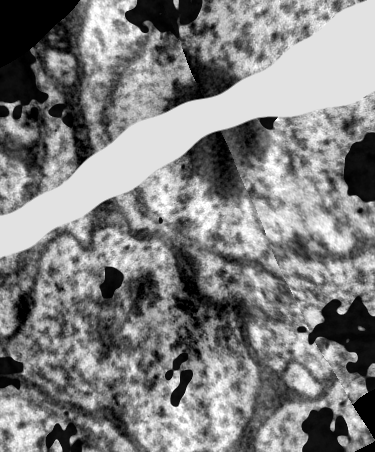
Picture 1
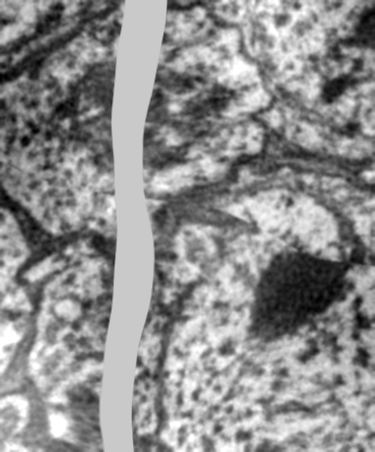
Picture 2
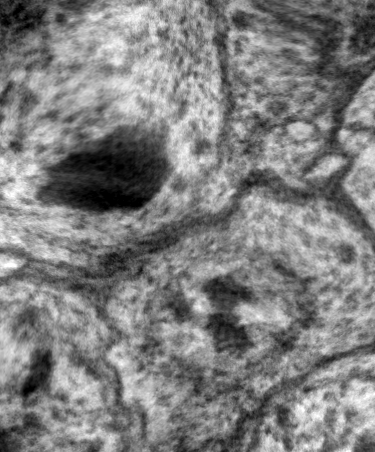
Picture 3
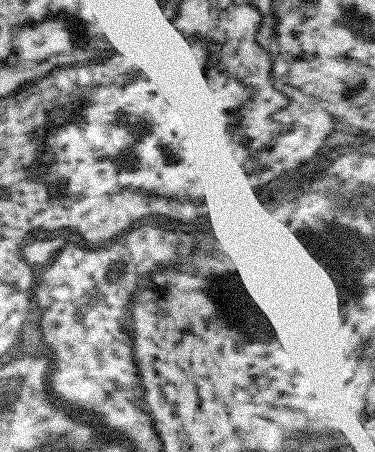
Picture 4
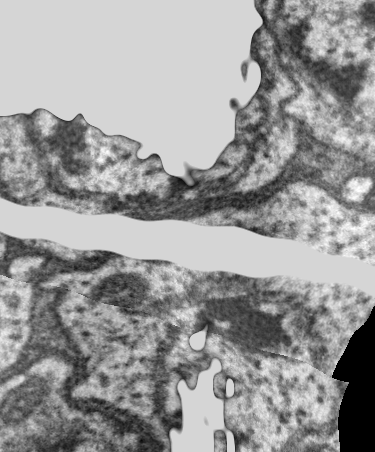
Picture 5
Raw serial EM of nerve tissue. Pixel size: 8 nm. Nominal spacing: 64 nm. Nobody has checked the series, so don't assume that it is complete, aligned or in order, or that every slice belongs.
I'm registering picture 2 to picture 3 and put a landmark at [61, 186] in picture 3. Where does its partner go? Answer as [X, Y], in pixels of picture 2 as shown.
[325, 280]

